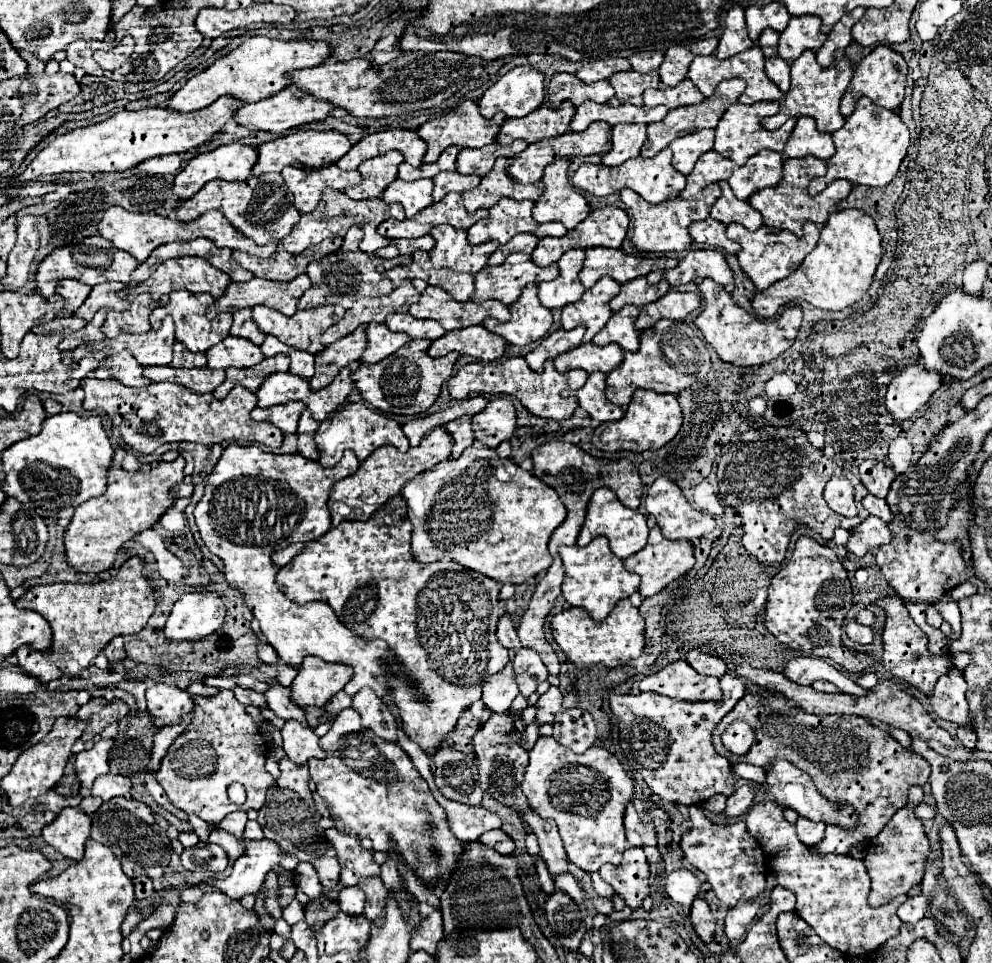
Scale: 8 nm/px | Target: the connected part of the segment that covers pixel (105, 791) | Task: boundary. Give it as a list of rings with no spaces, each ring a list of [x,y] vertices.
[[[108,773],[108,775],[100,775],[96,781],[94,781],[94,785],[92,785],[92,789],[90,789],[90,795],[98,795],[98,797],[102,797],[104,801],[108,801],[108,799],[112,799],[112,797],[118,797],[118,795],[128,795],[128,791],[130,791],[130,779],[128,777],[124,777],[124,775],[112,775],[112,773]]]

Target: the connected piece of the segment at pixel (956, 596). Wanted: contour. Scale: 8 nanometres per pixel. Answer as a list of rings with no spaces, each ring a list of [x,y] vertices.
[[[962,583],[962,585],[954,587],[950,593],[946,593],[946,597],[952,599],[952,601],[960,601],[960,599],[966,599],[966,597],[970,597],[974,593],[976,593],[976,587],[972,583]]]

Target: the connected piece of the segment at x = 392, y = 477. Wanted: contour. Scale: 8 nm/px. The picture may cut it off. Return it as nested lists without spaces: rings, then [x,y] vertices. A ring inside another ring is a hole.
[[[436,427],[432,429],[432,433],[428,433],[418,447],[408,449],[406,453],[398,451],[392,445],[384,445],[378,447],[368,459],[364,459],[358,467],[358,471],[350,477],[340,479],[330,493],[330,501],[328,501],[328,509],[332,515],[332,525],[338,525],[342,519],[358,519],[358,521],[366,521],[380,505],[384,505],[390,497],[398,495],[400,489],[404,487],[406,481],[410,481],[414,475],[432,469],[436,463],[444,461],[450,457],[450,449],[452,449],[452,439],[450,433],[444,427]],[[344,503],[350,513],[338,513],[336,505]]]

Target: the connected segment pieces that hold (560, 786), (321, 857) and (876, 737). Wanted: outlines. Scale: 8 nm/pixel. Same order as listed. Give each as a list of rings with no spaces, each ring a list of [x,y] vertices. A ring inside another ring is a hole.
[[[538,737],[536,745],[530,751],[530,763],[526,767],[526,775],[522,781],[522,791],[534,811],[544,819],[554,819],[560,829],[560,837],[564,841],[564,849],[568,859],[576,863],[586,873],[598,871],[604,863],[618,865],[622,861],[622,853],[626,849],[626,835],[622,825],[622,815],[626,803],[632,799],[632,779],[622,769],[620,761],[602,747],[590,747],[582,755],[562,747],[552,737]]]
[[[280,759],[280,777],[270,785],[270,791],[266,793],[266,803],[258,811],[258,823],[264,831],[264,837],[276,839],[276,843],[284,849],[286,855],[296,855],[302,861],[308,861],[316,867],[320,883],[324,887],[334,887],[338,883],[340,865],[336,859],[336,853],[328,847],[324,839],[324,831],[320,829],[320,813],[316,811],[312,803],[312,791],[308,789],[308,767],[290,763],[290,759]]]
[[[766,689],[758,691],[758,693],[746,693],[736,703],[736,707],[718,723],[718,727],[712,735],[712,743],[714,743],[714,749],[718,751],[718,755],[722,755],[730,761],[744,761],[744,763],[752,763],[758,767],[768,767],[770,759],[786,759],[786,761],[794,763],[798,769],[802,769],[804,773],[808,773],[812,777],[814,785],[818,787],[818,791],[822,793],[822,797],[830,799],[830,803],[834,803],[834,805],[850,803],[854,807],[856,815],[858,815],[858,825],[854,829],[826,825],[826,835],[816,845],[816,849],[820,853],[848,853],[852,845],[868,841],[874,835],[878,835],[882,831],[882,827],[892,819],[892,815],[906,805],[906,801],[908,801],[906,795],[908,795],[910,785],[924,785],[930,775],[930,763],[926,763],[926,759],[904,749],[884,729],[870,723],[870,719],[862,719],[856,715],[810,715],[810,713],[798,711],[798,707],[794,707],[794,703],[790,703],[786,697],[774,695],[774,691],[766,691]],[[732,721],[746,721],[754,729],[756,739],[754,739],[750,751],[744,755],[736,755],[736,753],[728,751],[722,743],[722,733]]]

